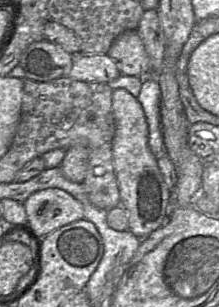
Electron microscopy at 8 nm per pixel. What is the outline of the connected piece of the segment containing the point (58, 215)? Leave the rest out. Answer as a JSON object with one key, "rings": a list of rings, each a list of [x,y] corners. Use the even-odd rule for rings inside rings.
{"rings":[[[58,188],[34,192],[23,205],[27,215],[26,222],[42,238],[84,218],[82,204],[68,192]]]}

